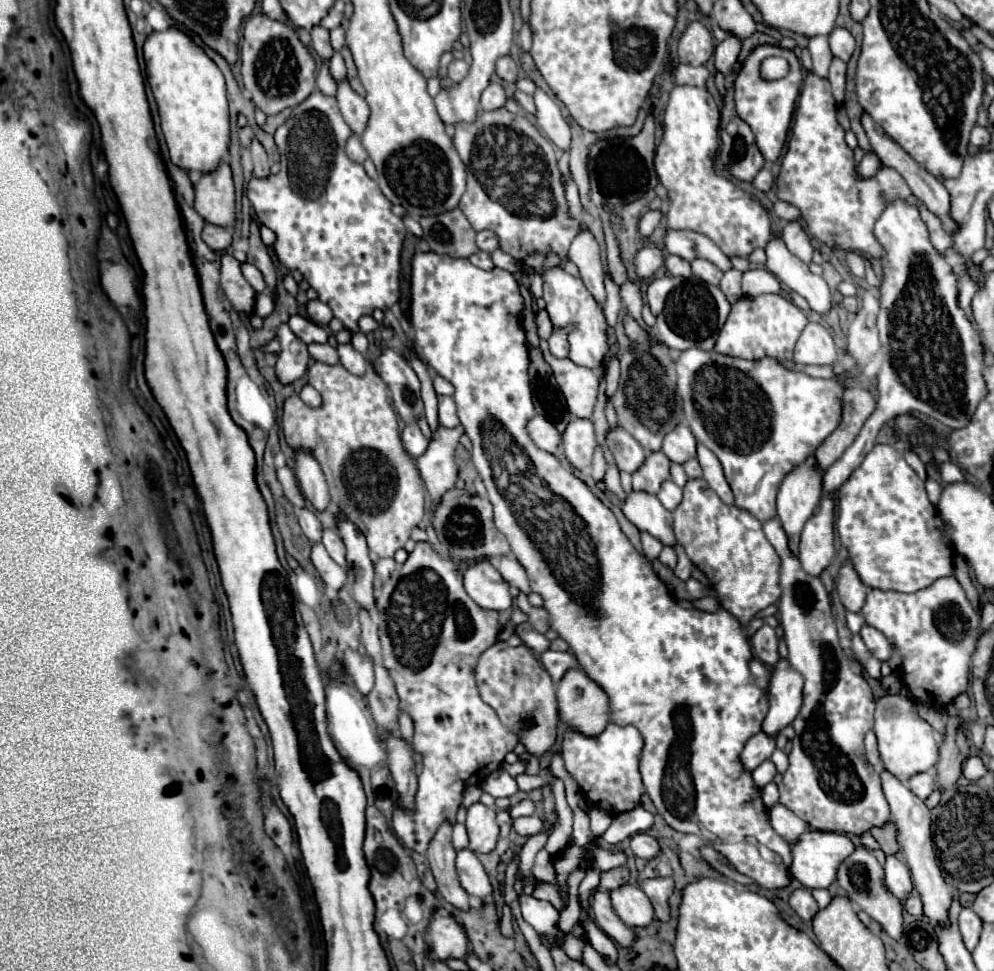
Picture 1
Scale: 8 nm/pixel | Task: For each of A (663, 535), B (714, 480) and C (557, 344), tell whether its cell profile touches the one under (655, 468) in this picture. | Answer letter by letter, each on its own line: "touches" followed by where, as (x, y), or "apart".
A: touches (644, 492)
B: apart
C: apart

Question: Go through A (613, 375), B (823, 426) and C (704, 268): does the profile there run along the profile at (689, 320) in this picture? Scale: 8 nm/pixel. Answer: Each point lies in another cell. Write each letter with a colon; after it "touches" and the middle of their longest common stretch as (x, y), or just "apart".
A: apart
B: touches (695, 348)
C: touches (705, 281)

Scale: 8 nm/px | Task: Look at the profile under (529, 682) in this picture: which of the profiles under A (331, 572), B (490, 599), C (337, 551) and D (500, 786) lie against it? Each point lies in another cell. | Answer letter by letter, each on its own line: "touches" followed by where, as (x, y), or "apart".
A: apart
B: apart
C: apart
D: apart

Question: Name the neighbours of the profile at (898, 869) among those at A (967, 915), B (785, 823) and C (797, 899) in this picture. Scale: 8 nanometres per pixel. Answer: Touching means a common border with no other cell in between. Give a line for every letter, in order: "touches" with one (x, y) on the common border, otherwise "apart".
A: apart
B: apart
C: apart

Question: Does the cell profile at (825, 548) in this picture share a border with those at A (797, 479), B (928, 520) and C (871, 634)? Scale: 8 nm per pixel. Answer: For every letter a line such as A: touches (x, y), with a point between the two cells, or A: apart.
A: touches (805, 523)
B: touches (834, 520)
C: apart

